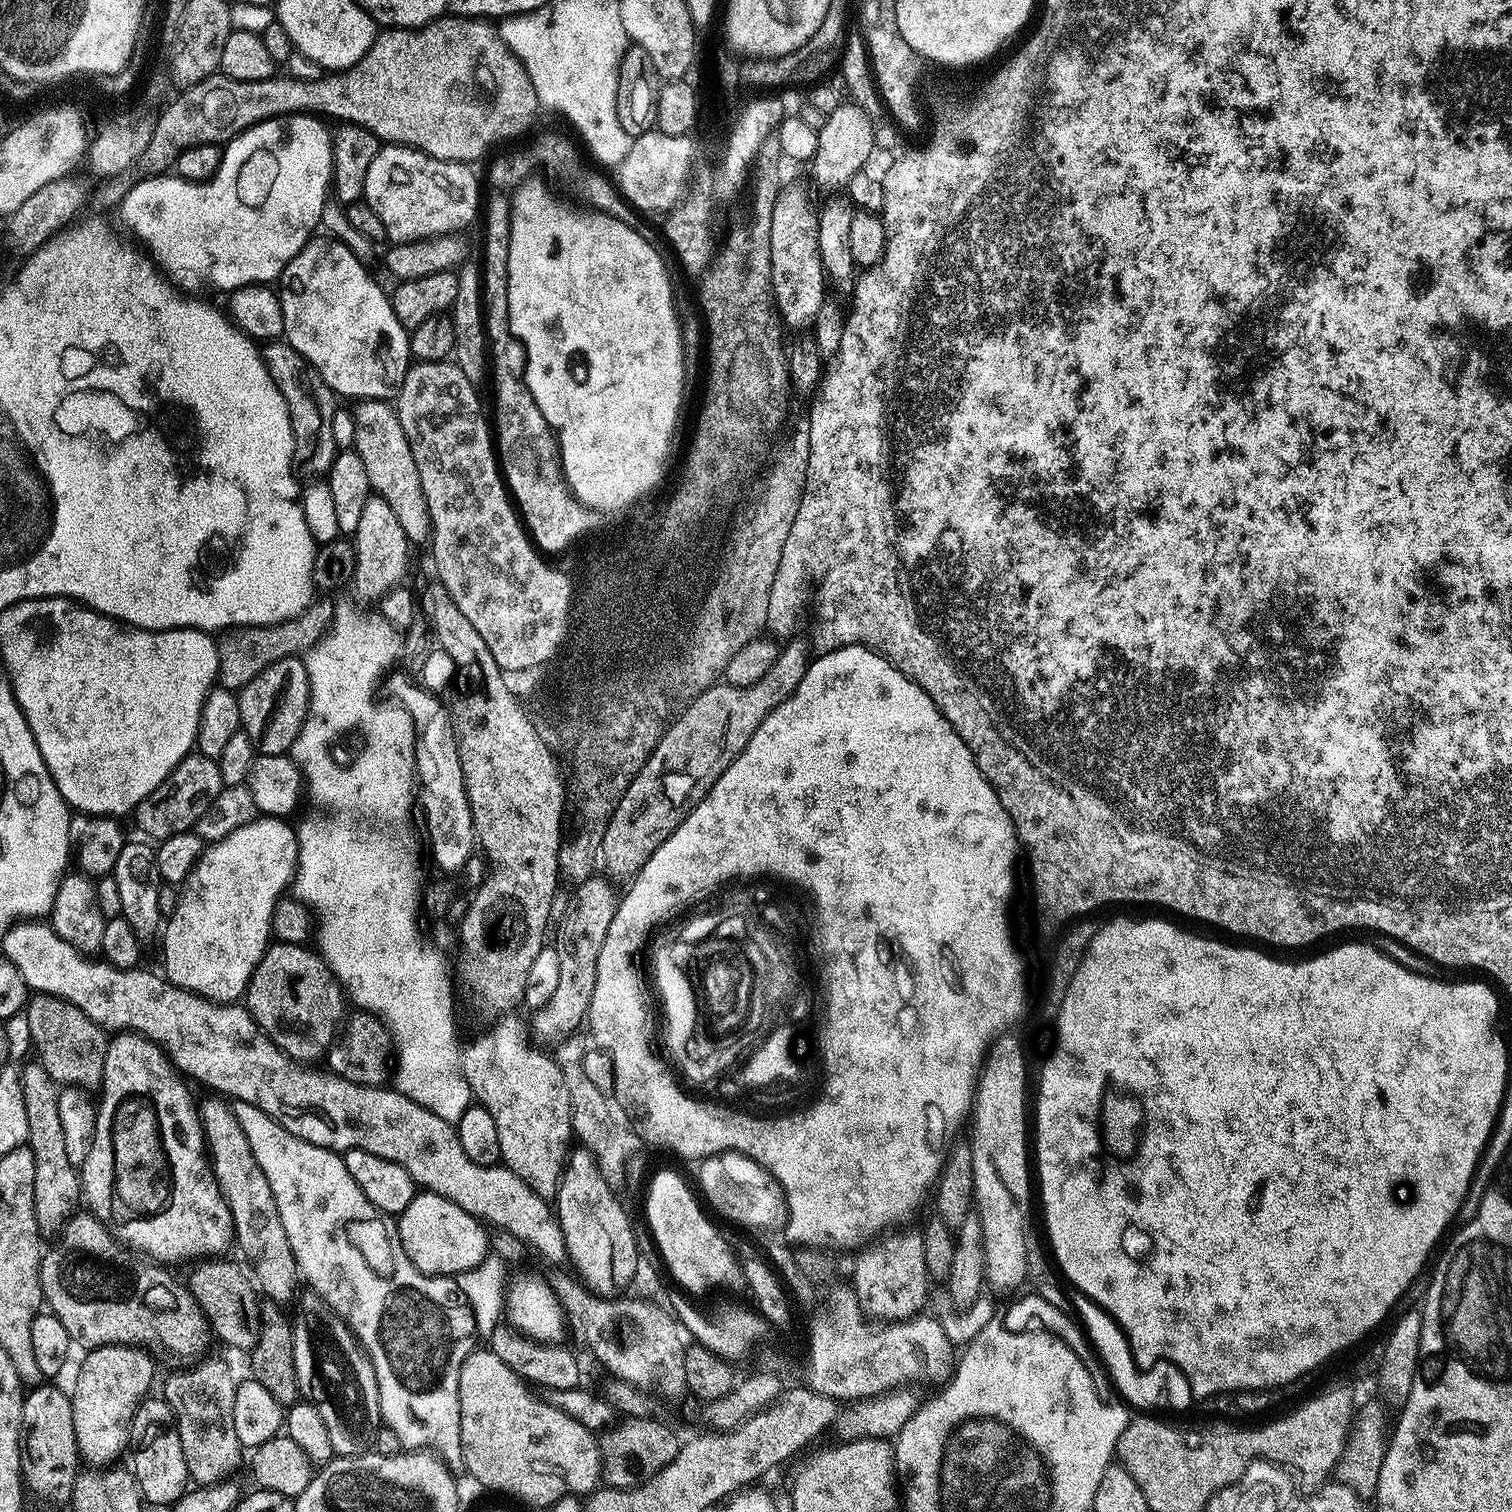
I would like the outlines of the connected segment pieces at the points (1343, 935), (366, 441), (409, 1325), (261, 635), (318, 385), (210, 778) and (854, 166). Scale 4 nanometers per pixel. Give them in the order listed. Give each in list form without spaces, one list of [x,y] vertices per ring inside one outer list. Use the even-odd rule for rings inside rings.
[[[1354,926],[1346,930],[1334,930],[1334,934],[1327,937],[1323,946],[1316,946],[1303,957],[1308,964],[1316,964],[1316,960],[1324,960],[1324,956],[1332,956],[1332,952],[1340,952],[1340,948],[1372,948],[1376,956],[1384,956],[1388,964],[1396,964],[1400,972],[1408,972],[1408,976],[1420,976],[1420,980],[1428,980],[1428,984],[1444,984],[1444,988],[1464,988],[1464,984],[1476,984],[1479,988],[1488,988],[1492,992],[1492,1000],[1496,1000],[1496,1013],[1492,1015],[1492,1032],[1496,1040],[1506,1040],[1504,1019],[1506,1018],[1506,997],[1502,981],[1491,972],[1481,970],[1478,966],[1449,966],[1435,957],[1427,956],[1420,948],[1409,946],[1407,942],[1401,942],[1395,936],[1383,930],[1369,930],[1366,926]]]
[[[361,400],[355,405],[354,415],[356,418],[354,450],[362,458],[362,466],[366,466],[366,478],[370,478],[372,492],[380,496],[386,502],[386,506],[390,506],[390,510],[394,510],[398,522],[402,522],[402,530],[409,545],[427,545],[432,539],[430,506],[426,506],[426,494],[422,494],[422,478],[418,478],[418,466],[414,466],[414,454],[410,454],[410,442],[406,442],[406,434],[402,430],[402,422],[395,407],[383,400]]]
[[[241,1100],[231,1101],[234,1114],[246,1133],[246,1142],[250,1142],[250,1150],[254,1150],[254,1158],[258,1166],[262,1166],[262,1174],[266,1174],[266,1182],[270,1182],[270,1194],[274,1194],[274,1202],[278,1206],[278,1218],[282,1218],[282,1226],[286,1229],[286,1238],[290,1238],[290,1250],[296,1259],[296,1267],[311,1291],[319,1294],[324,1301],[333,1308],[343,1320],[348,1323],[348,1329],[354,1333],[356,1339],[360,1341],[360,1347],[367,1352],[372,1360],[372,1365],[376,1371],[376,1381],[378,1382],[378,1394],[380,1395],[380,1419],[390,1429],[398,1434],[401,1445],[408,1450],[431,1450],[439,1454],[440,1458],[453,1470],[464,1468],[462,1458],[462,1434],[460,1433],[460,1399],[458,1398],[458,1374],[462,1370],[462,1362],[474,1351],[472,1339],[477,1339],[478,1333],[472,1308],[468,1304],[468,1299],[460,1291],[459,1283],[450,1276],[427,1276],[425,1272],[420,1272],[410,1262],[406,1250],[400,1244],[400,1230],[397,1221],[391,1215],[380,1212],[358,1190],[358,1182],[350,1178],[350,1170],[346,1170],[346,1162],[343,1155],[333,1152],[330,1148],[307,1144],[302,1138],[290,1134],[274,1118],[270,1118],[256,1106],[250,1106],[250,1102]]]
[[[328,598],[309,603],[308,607],[289,620],[277,624],[261,624],[259,626],[240,626],[229,631],[223,641],[219,641],[220,675],[219,687],[239,690],[246,687],[258,674],[262,674],[267,667],[287,656],[303,657],[312,651],[325,636],[329,635],[334,621],[334,611]]]
[[[287,341],[267,343],[261,351],[261,356],[279,392],[287,400],[291,432],[294,438],[293,475],[302,482],[317,481],[327,475],[338,451],[331,433],[331,419],[338,406],[335,392],[324,380],[320,379],[312,364],[306,362],[293,347],[287,344]]]
[[[189,754],[184,761],[169,774],[144,801],[134,813],[136,824],[153,841],[159,842],[170,838],[174,834],[191,832],[195,829],[197,822],[202,819],[212,808],[219,794],[226,787],[220,765],[211,756]]]
[[[842,102],[823,122],[817,131],[818,150],[810,161],[812,176],[822,191],[836,192],[839,188],[841,191],[847,189],[854,174],[865,171],[865,163],[874,153],[874,125],[865,110],[854,102]]]

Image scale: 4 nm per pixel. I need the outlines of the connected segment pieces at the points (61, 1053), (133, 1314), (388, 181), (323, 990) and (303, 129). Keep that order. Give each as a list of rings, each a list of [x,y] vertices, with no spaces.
[[[36,994],[26,1005],[30,1022],[32,1048],[37,1052],[38,1063],[50,1074],[57,1086],[79,1090],[99,1089],[104,1083],[104,1063],[109,1037],[78,1006],[61,996]]]
[[[87,1210],[69,1216],[53,1240],[56,1241],[49,1248],[47,1245],[40,1258],[40,1289],[47,1311],[62,1322],[72,1342],[85,1344],[88,1350],[107,1344],[151,1346],[169,1352],[176,1360],[184,1360],[180,1362],[195,1361],[203,1353],[200,1351],[207,1346],[208,1338],[210,1340],[208,1321],[187,1287],[181,1281],[179,1284],[167,1267],[120,1243],[111,1228]]]
[[[384,146],[380,153],[370,162],[370,170],[366,170],[366,186],[364,187],[363,203],[378,214],[382,226],[386,226],[388,240],[401,244],[411,240],[425,240],[428,236],[447,236],[459,233],[472,219],[477,219],[482,208],[482,192],[476,181],[473,169],[467,164],[459,164],[453,160],[439,160],[427,156],[417,148],[403,146]]]
[[[279,942],[269,943],[267,950],[264,951],[262,962],[258,962],[258,966],[254,970],[254,974],[248,983],[248,990],[246,993],[246,1007],[248,1013],[256,1019],[256,1024],[264,1031],[264,1035],[269,1036],[280,1049],[284,1051],[284,1055],[293,1062],[299,1062],[301,1065],[308,1066],[313,1062],[311,1060],[323,1061],[327,1057],[330,1049],[337,1043],[338,1036],[336,1031],[341,1031],[342,1025],[346,1020],[346,1011],[344,1012],[344,1000],[346,1004],[346,992],[339,980],[337,980],[335,973],[328,969],[328,963],[324,961],[324,957],[320,955],[319,951],[313,950],[311,947],[303,944],[281,944]]]
[[[289,114],[287,116],[273,116],[270,120],[261,120],[259,124],[254,124],[233,136],[231,140],[223,145],[220,153],[220,165],[218,170],[208,180],[184,180],[181,176],[175,174],[161,174],[159,176],[149,176],[140,178],[129,187],[124,199],[118,205],[120,220],[149,248],[151,259],[154,261],[157,269],[181,293],[200,294],[203,288],[217,288],[221,294],[232,292],[242,286],[251,284],[271,285],[279,281],[282,270],[307,246],[308,241],[313,239],[312,232],[321,227],[321,218],[324,205],[330,200],[330,185],[332,183],[332,174],[326,174],[322,170],[332,170],[332,168],[322,168],[322,164],[332,164],[332,138],[333,133],[328,132],[328,128],[323,124],[325,121],[316,114]]]

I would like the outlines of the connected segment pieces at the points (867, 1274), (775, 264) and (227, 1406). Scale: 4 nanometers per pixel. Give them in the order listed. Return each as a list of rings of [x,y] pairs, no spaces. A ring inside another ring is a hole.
[[[912,1228],[905,1232],[896,1231],[900,1230],[892,1230],[873,1239],[859,1253],[861,1256],[852,1268],[850,1279],[850,1287],[856,1292],[864,1311],[881,1322],[910,1320],[913,1316],[921,1315],[930,1300],[930,1277],[926,1270],[926,1253],[922,1251],[920,1232]]]
[[[785,187],[774,202],[770,238],[770,266],[772,267],[772,297],[776,299],[776,311],[783,327],[811,329],[816,320],[818,310],[826,303],[826,277],[821,258],[819,258],[819,215],[810,208],[808,196],[800,188]]]
[[[200,1358],[191,1366],[184,1366],[181,1372],[172,1372],[164,1384],[163,1399],[174,1410],[178,1438],[182,1442],[182,1458],[186,1458],[186,1470],[197,1485],[217,1484],[220,1480],[229,1479],[240,1464],[242,1445],[234,1426],[234,1406],[238,1391],[238,1376],[224,1360],[204,1360]]]

